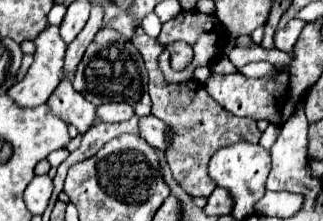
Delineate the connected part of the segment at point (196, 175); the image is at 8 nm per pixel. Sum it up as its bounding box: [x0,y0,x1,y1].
[132,29,262,197]

